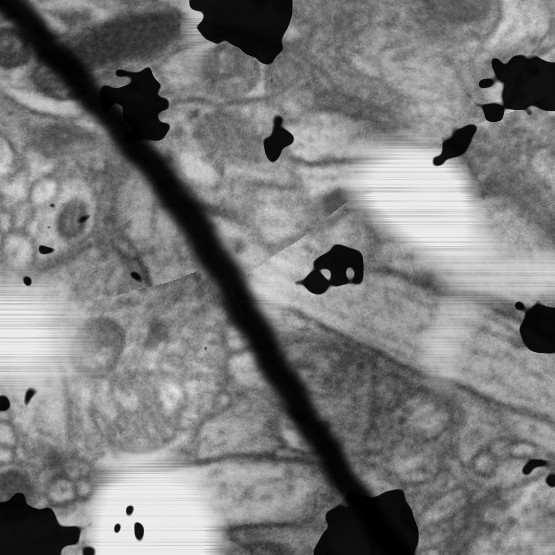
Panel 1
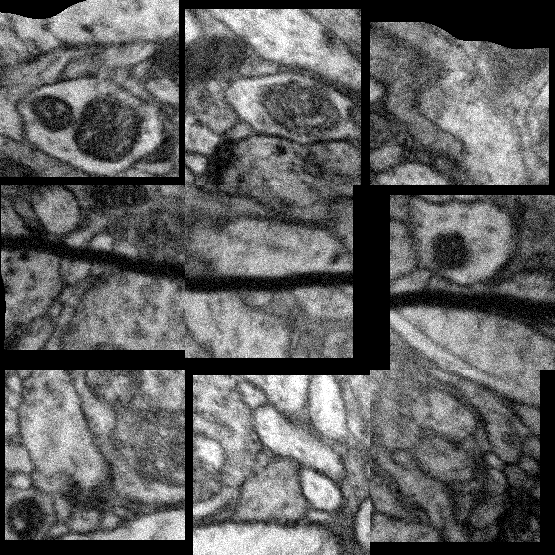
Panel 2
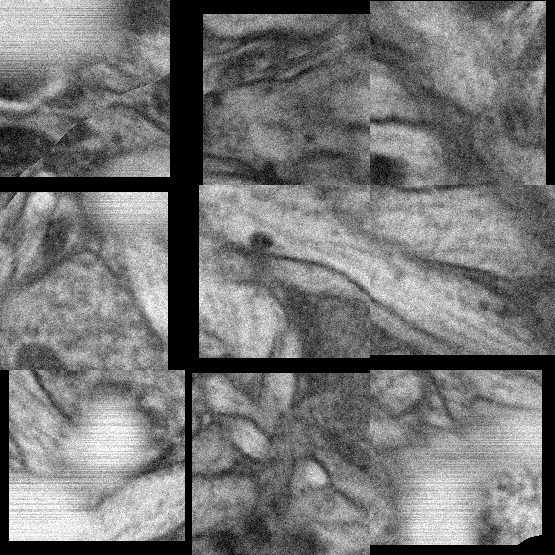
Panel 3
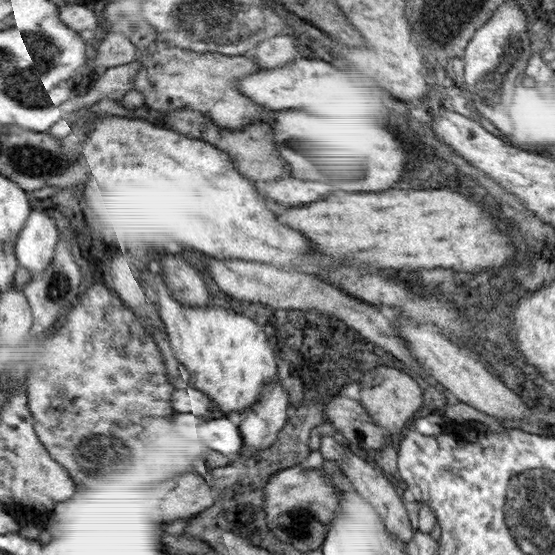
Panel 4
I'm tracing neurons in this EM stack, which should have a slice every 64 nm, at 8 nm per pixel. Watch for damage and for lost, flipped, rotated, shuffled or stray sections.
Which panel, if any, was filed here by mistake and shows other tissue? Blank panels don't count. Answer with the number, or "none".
none

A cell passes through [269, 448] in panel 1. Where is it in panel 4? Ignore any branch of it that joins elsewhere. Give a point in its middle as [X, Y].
[181, 497]

